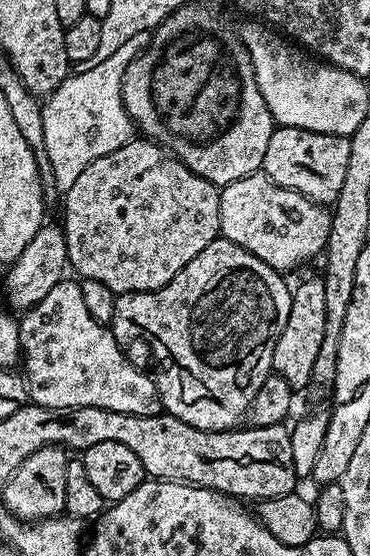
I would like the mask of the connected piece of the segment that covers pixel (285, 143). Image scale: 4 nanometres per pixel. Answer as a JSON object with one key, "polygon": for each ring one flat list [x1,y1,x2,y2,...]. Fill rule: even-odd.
{"polygon":[[278,126,271,141,267,141,263,171,273,183,303,193,313,203,331,205,339,197,339,189,343,189,350,157,351,145,346,136]]}

